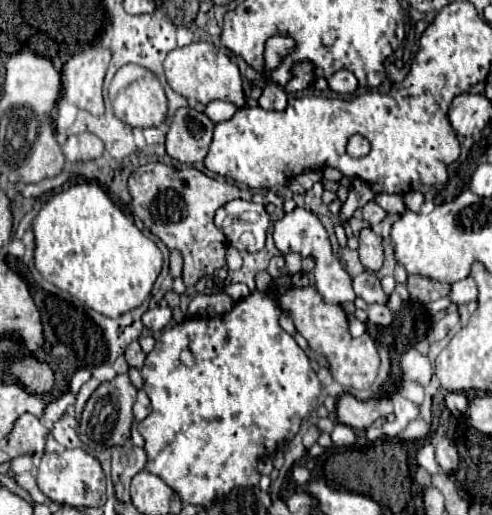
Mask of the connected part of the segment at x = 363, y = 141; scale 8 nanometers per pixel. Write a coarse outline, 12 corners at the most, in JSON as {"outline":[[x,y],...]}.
{"outline":[[356,134],[349,139],[348,154],[360,154],[361,146],[370,151],[369,141]]}

